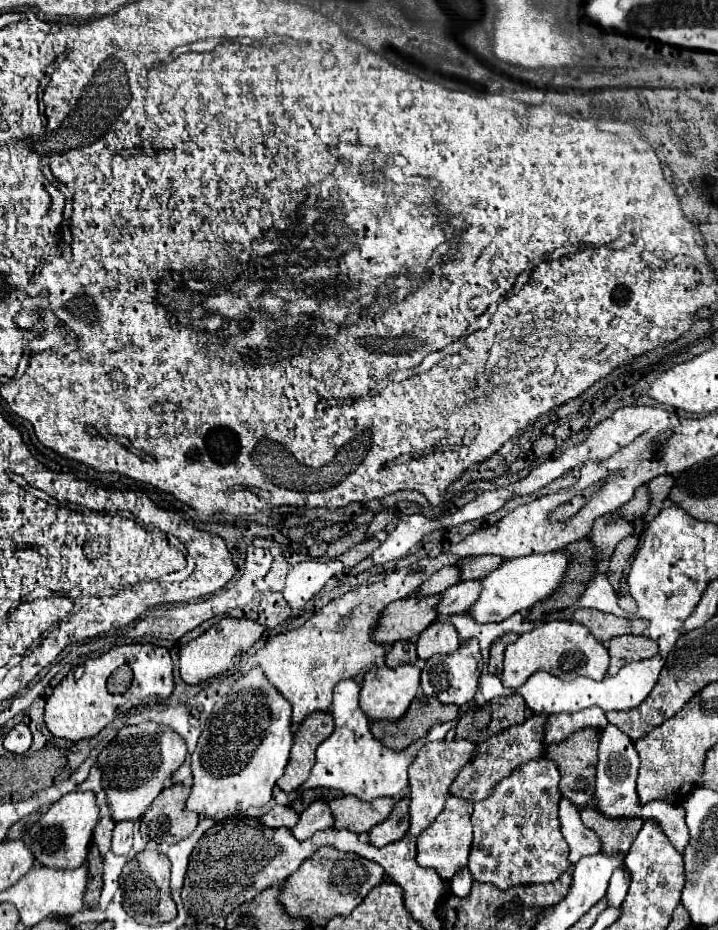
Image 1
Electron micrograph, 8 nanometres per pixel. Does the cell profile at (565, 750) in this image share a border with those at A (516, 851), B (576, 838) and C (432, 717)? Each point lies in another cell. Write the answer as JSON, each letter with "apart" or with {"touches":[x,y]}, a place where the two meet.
{"A":{"touches":[558,772]},"B":{"touches":[571,801]},"C":"apart"}

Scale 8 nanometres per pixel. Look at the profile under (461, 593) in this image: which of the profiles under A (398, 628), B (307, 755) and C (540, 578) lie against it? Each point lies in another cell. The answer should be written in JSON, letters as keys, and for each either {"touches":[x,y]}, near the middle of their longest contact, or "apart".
{"A":{"touches":[438,604]},"B":"apart","C":{"touches":[477,596]}}

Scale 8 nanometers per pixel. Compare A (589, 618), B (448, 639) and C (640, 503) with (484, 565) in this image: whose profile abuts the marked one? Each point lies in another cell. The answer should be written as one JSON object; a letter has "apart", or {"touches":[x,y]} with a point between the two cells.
{"A":"apart","B":"apart","C":"apart"}

